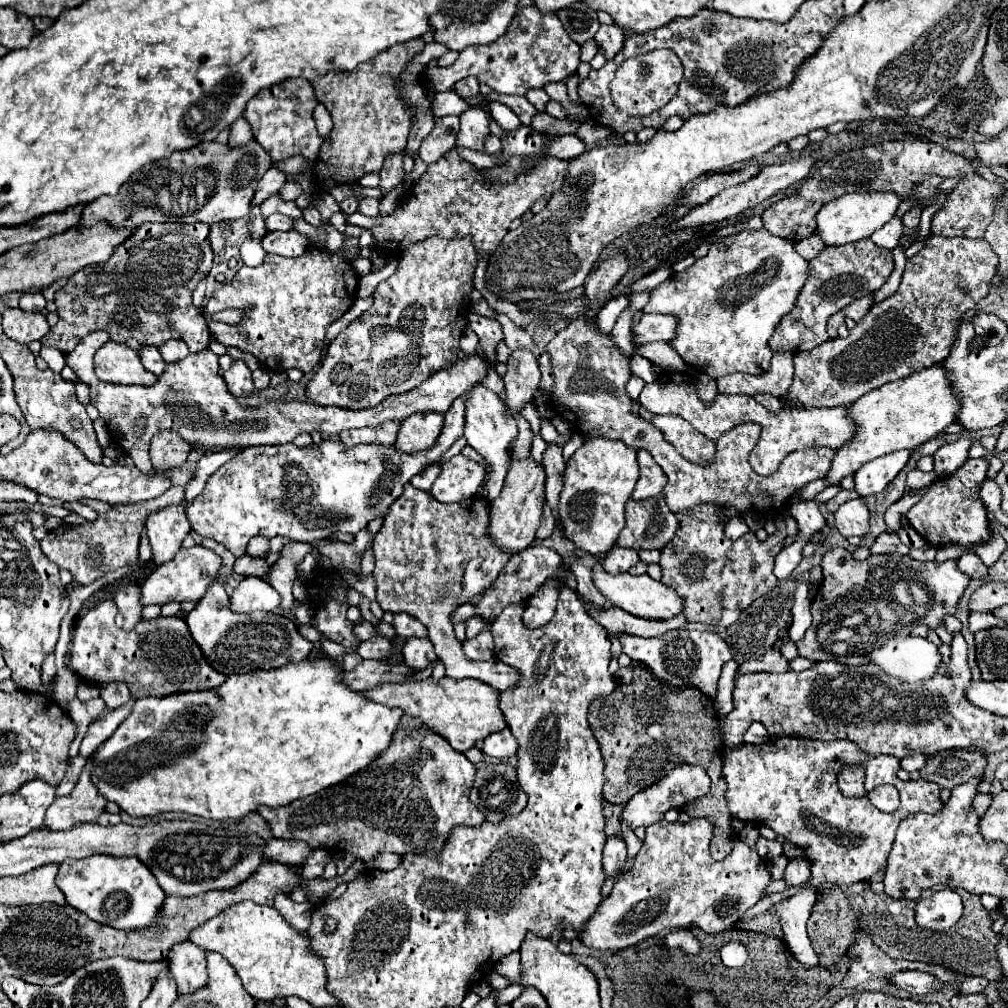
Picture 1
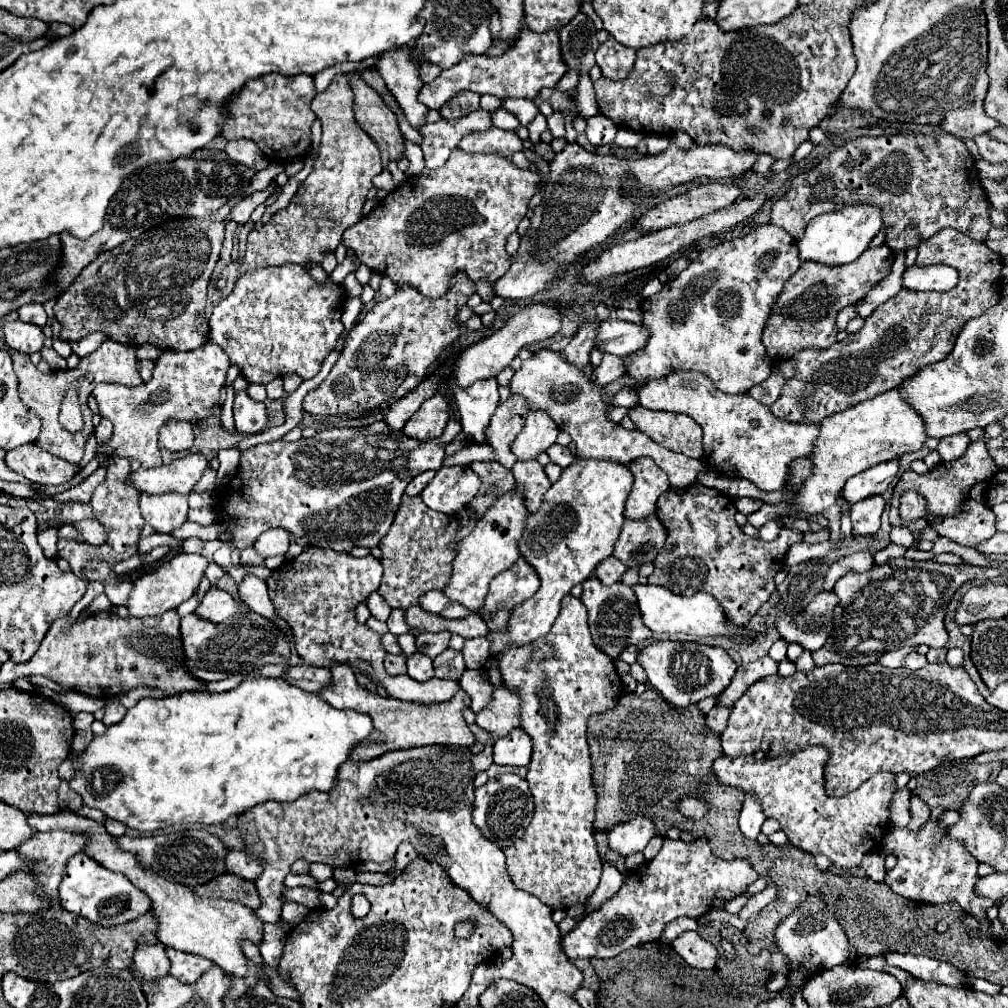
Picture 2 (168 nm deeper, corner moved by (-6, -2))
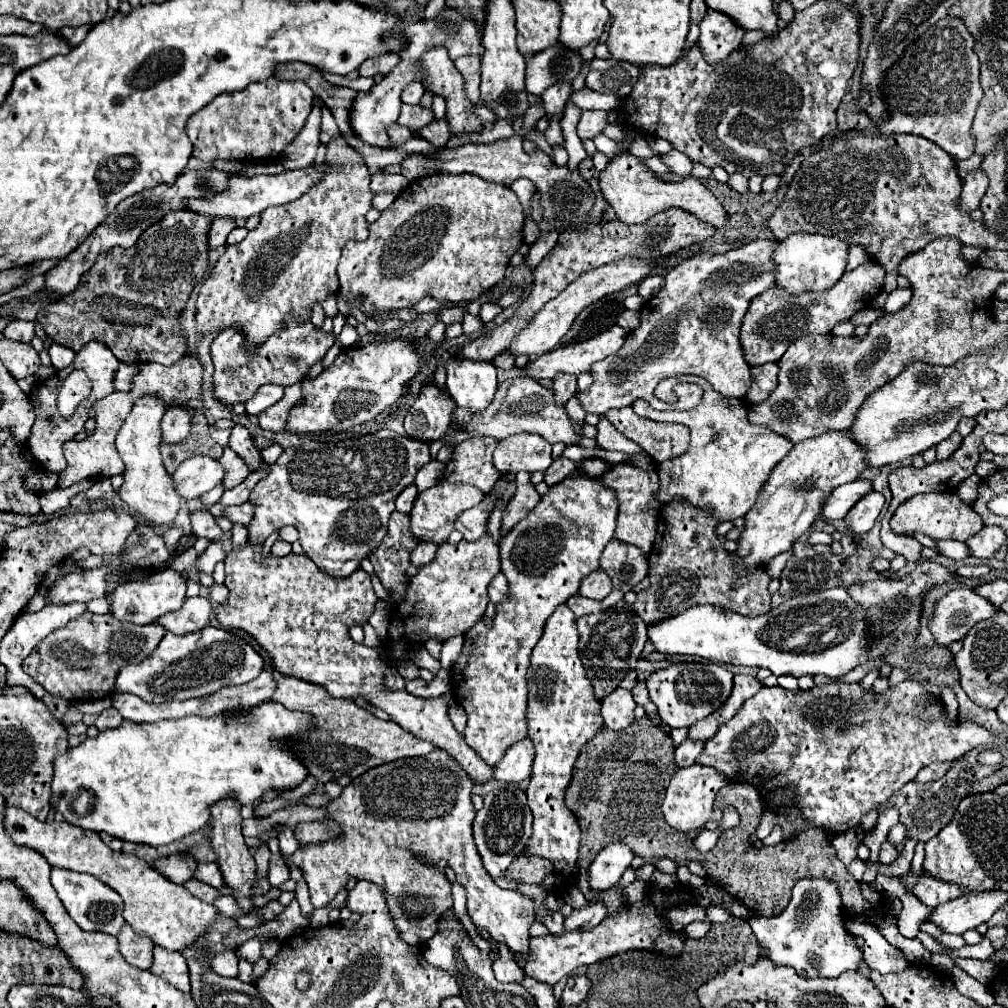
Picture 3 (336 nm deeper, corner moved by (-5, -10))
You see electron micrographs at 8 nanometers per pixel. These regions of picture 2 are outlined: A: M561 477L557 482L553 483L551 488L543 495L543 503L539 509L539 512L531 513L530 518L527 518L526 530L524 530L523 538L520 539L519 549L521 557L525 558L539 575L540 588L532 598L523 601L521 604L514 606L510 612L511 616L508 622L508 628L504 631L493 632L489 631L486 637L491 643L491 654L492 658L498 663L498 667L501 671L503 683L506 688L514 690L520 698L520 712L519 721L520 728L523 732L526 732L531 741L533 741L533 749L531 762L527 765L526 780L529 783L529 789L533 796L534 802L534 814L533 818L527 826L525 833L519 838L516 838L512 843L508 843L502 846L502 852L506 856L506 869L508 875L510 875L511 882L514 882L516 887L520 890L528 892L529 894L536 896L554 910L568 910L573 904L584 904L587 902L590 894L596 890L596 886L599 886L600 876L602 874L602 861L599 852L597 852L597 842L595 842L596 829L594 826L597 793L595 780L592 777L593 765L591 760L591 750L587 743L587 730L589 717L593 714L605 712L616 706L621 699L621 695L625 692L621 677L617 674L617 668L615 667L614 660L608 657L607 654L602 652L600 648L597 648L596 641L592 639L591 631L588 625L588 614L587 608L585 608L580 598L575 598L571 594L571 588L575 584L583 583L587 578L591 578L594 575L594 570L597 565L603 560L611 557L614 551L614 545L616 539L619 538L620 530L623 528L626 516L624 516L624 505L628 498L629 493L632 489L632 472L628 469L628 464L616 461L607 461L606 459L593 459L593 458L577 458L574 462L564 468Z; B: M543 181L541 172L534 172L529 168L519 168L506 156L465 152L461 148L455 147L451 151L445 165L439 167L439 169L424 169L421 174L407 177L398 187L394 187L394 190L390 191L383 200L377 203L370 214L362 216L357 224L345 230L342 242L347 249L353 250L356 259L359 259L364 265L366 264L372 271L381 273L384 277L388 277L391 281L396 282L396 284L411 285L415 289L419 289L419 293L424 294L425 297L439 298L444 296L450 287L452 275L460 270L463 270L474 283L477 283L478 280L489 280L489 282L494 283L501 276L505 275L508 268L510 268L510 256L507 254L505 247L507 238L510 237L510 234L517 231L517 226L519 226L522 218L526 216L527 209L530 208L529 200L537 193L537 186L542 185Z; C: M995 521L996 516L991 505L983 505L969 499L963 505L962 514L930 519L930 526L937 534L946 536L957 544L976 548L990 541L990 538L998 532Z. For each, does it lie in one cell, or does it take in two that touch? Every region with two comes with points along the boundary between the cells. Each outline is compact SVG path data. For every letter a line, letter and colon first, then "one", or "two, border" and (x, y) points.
A: two, border (570, 593), (561, 600), (558, 616), (542, 636), (526, 643), (507, 645), (495, 658)
B: one
C: one

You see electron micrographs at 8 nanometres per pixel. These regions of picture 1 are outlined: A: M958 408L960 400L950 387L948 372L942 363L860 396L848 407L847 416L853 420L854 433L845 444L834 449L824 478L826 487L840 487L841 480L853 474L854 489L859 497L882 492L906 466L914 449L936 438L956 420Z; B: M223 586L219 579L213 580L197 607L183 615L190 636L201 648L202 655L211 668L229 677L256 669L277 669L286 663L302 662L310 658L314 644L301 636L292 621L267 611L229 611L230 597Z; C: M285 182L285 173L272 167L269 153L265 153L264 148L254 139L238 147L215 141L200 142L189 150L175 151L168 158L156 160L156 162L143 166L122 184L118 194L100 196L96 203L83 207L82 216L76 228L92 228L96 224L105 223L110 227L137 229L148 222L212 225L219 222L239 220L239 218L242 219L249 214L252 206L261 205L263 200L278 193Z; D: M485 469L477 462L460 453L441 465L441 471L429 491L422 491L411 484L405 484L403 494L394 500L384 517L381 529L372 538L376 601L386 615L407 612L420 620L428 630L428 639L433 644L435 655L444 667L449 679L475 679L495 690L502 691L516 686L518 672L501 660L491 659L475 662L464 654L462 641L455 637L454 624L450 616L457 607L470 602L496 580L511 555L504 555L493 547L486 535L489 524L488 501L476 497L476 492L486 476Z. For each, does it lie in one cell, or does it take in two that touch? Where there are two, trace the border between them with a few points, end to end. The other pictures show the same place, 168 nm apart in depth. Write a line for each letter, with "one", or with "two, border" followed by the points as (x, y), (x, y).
A: two, border (911, 451), (909, 449), (896, 449), (885, 453), (870, 459), (853, 474)
B: one
C: two, border (272, 167), (269, 167), (256, 182), (250, 201), (251, 206)
D: two, border (429, 491), (435, 499), (443, 503), (452, 503), (468, 497), (475, 497)

